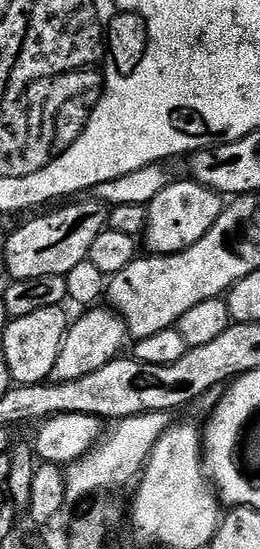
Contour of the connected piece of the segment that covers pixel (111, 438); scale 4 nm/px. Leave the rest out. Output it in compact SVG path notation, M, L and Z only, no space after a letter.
M168 411L143 413L116 420L110 426L113 428L110 431L108 428L101 435L96 446L64 468L66 500L70 504L77 503L80 499L89 501L102 493L113 493L116 487L121 487L124 483L132 484L144 471L145 462L149 460L149 454L159 441L159 437L170 426L171 415Z

